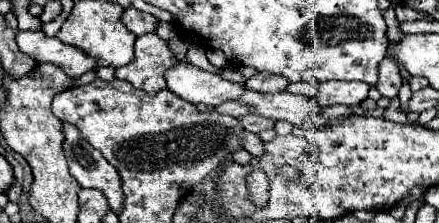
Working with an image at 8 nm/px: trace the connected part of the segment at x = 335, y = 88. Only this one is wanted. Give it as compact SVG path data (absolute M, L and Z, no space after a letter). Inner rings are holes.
M323 81L317 83L317 103L323 105L333 105L333 103L343 103L343 105L359 105L371 87L361 81Z

